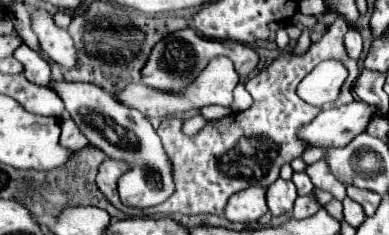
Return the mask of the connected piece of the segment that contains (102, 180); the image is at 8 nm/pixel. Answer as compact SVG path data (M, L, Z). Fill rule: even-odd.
M335 19L329 27L327 33L317 41L311 43L311 47L303 55L293 55L291 51L283 51L277 59L269 63L269 67L261 69L255 77L247 81L247 89L253 95L255 103L241 113L233 113L229 117L217 119L217 121L207 121L207 125L199 131L195 137L187 137L181 131L181 119L179 117L167 117L157 133L163 141L163 149L171 161L173 169L173 181L175 181L175 191L167 199L167 203L161 203L157 207L149 209L133 209L125 207L119 201L117 193L117 181L123 173L129 171L125 161L115 161L107 159L97 175L97 185L101 193L123 213L127 215L171 215L171 213L185 213L185 215L197 215L197 213L211 213L211 215L223 215L223 209L229 201L231 195L237 191L243 191L247 187L269 187L275 179L279 179L279 169L285 163L291 163L291 159L301 157L301 153L307 149L307 143L299 137L299 129L307 123L311 123L325 107L313 107L305 103L297 95L297 85L301 79L321 61L325 59L337 59L341 61L349 75L347 83L341 87L341 95L331 107L339 107L345 103L353 101L353 81L357 79L357 61L345 55L343 47L343 37L347 33L347 23L343 19Z

